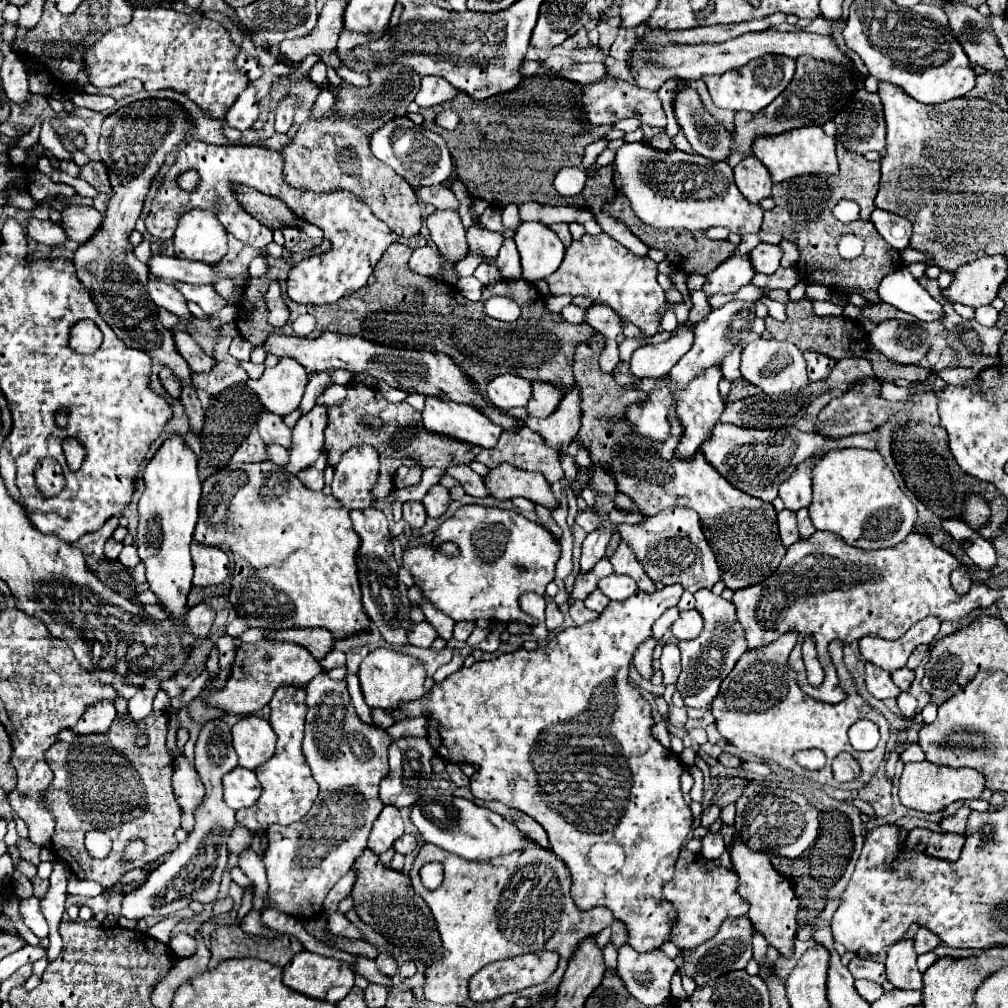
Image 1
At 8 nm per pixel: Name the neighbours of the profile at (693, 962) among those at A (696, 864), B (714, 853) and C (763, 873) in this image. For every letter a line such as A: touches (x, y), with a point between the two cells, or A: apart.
A: touches (716, 933)
B: apart
C: touches (750, 921)

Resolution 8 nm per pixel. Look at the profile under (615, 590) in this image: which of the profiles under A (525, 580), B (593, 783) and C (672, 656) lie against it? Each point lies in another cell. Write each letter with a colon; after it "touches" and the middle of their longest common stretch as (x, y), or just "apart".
A: apart
B: touches (626, 599)
C: apart

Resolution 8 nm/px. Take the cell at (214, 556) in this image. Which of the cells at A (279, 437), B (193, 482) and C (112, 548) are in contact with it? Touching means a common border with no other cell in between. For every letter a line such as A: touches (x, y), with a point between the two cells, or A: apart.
A: apart
B: touches (192, 563)
C: apart

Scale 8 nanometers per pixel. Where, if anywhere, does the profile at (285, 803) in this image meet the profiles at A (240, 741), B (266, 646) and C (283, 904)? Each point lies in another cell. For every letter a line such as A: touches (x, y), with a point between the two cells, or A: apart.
A: touches (275, 745)
B: touches (282, 686)
C: touches (307, 765)

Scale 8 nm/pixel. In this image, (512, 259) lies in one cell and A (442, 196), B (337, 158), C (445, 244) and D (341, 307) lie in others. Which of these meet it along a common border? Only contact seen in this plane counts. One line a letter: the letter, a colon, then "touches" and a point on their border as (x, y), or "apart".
A: apart
B: apart
C: apart
D: touches (510, 279)

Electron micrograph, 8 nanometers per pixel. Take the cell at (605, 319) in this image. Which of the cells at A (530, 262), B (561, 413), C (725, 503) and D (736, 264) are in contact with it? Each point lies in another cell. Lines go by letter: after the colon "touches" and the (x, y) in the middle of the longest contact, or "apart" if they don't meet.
A: apart
B: apart
C: touches (602, 334)
D: apart

